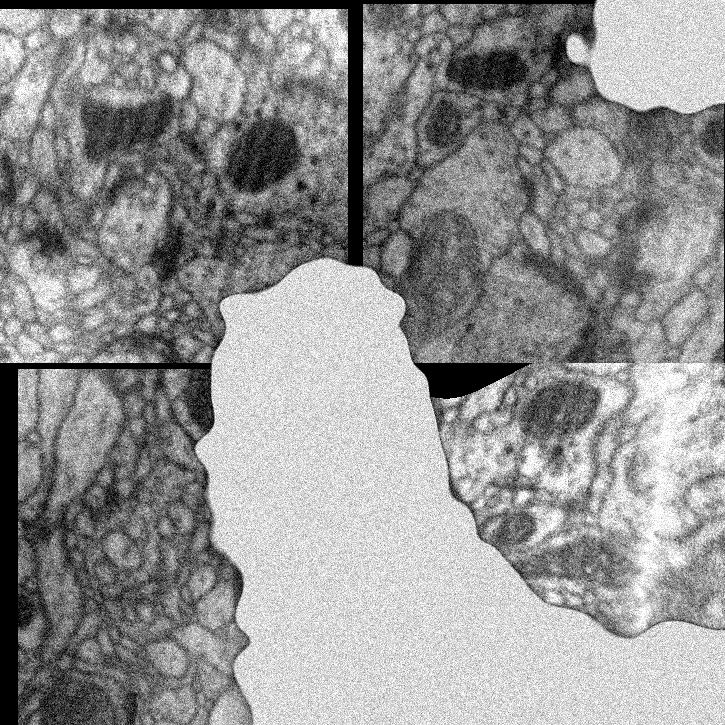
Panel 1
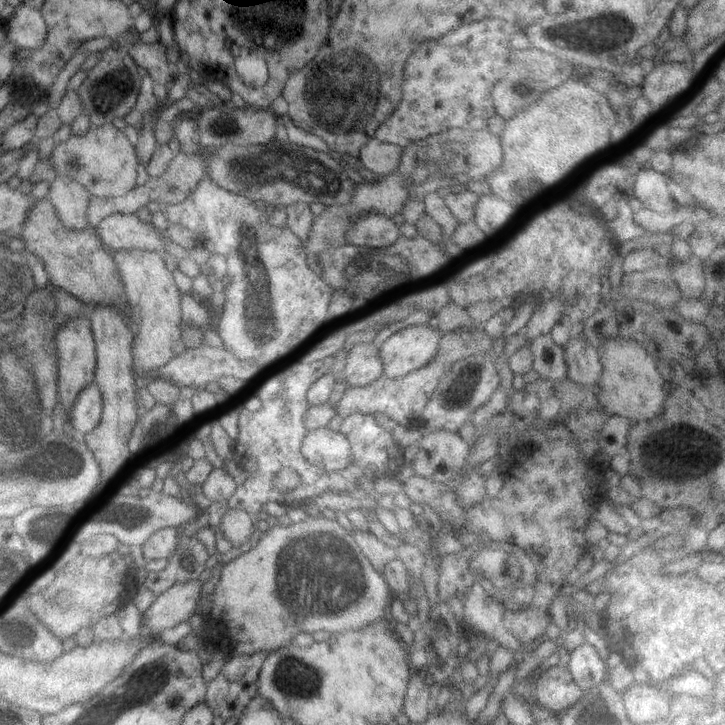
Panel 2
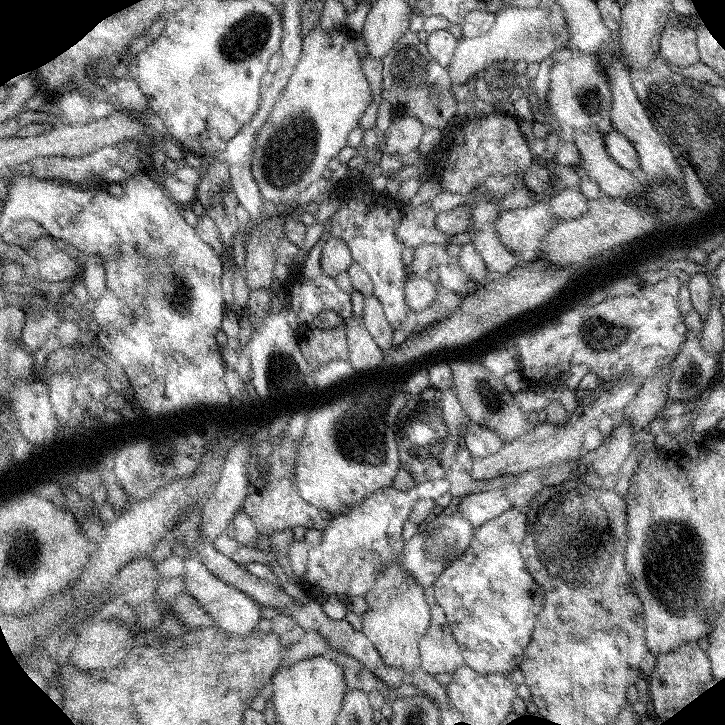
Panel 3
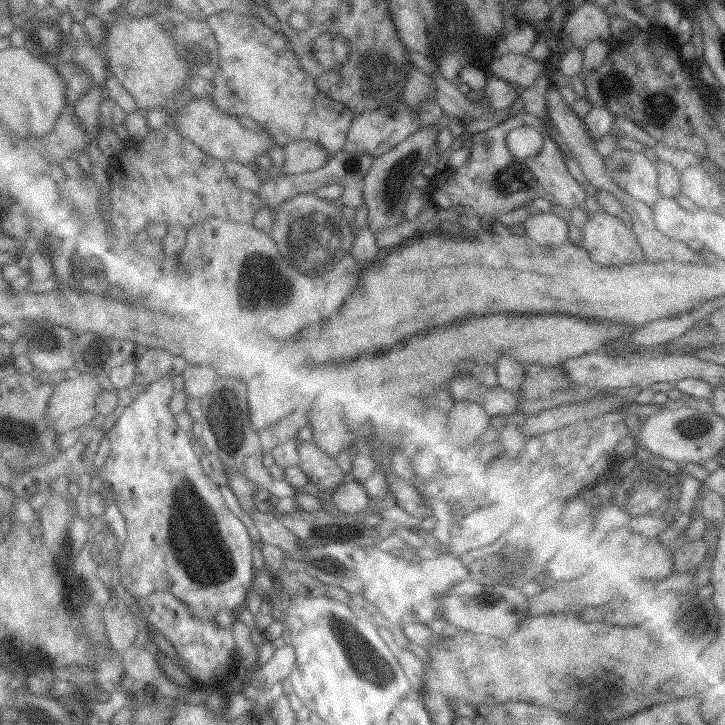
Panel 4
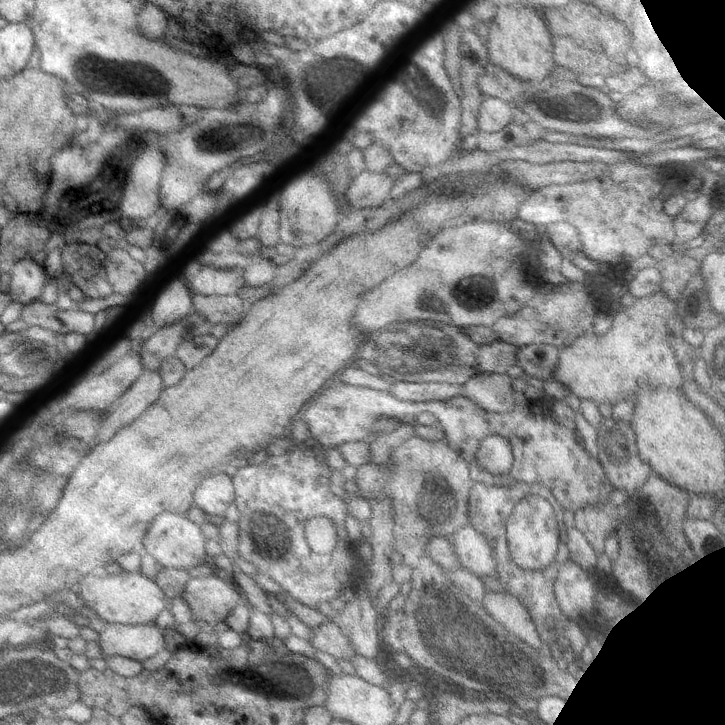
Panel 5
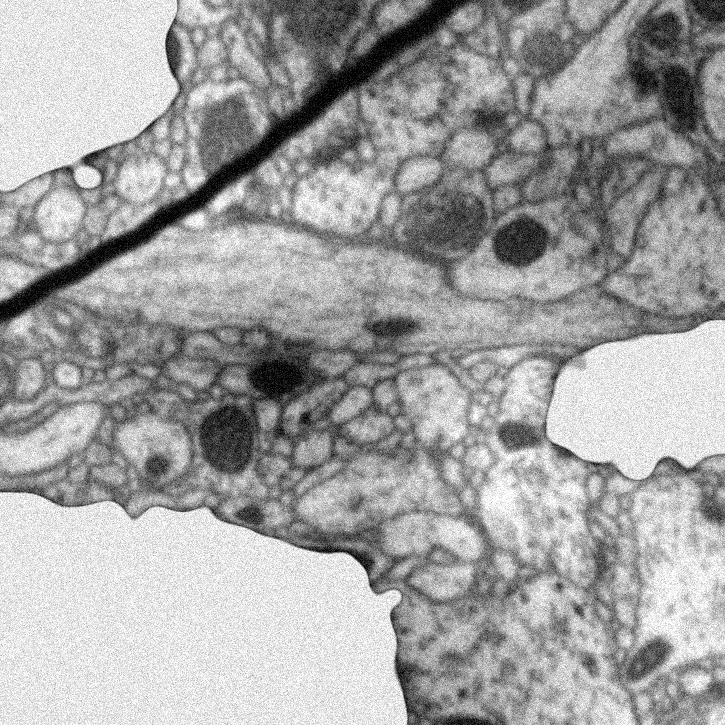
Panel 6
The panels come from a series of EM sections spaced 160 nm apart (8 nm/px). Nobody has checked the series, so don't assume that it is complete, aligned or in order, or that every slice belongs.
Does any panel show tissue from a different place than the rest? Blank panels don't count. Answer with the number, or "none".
none

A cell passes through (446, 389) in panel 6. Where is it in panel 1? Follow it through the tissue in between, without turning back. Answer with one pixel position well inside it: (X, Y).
(1, 55)

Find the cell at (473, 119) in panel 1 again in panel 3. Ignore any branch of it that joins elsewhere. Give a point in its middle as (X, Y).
(438, 650)

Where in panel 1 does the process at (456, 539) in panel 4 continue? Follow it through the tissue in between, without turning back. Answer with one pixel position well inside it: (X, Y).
(217, 608)

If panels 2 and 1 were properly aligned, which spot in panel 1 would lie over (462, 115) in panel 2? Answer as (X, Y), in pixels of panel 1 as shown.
(401, 155)

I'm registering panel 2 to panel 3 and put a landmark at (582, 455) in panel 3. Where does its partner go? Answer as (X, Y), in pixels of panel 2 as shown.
(303, 142)

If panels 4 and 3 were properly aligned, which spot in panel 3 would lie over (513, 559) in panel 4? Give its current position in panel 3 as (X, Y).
(413, 78)

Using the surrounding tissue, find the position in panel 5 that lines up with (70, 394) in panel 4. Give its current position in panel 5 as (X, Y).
(517, 71)

